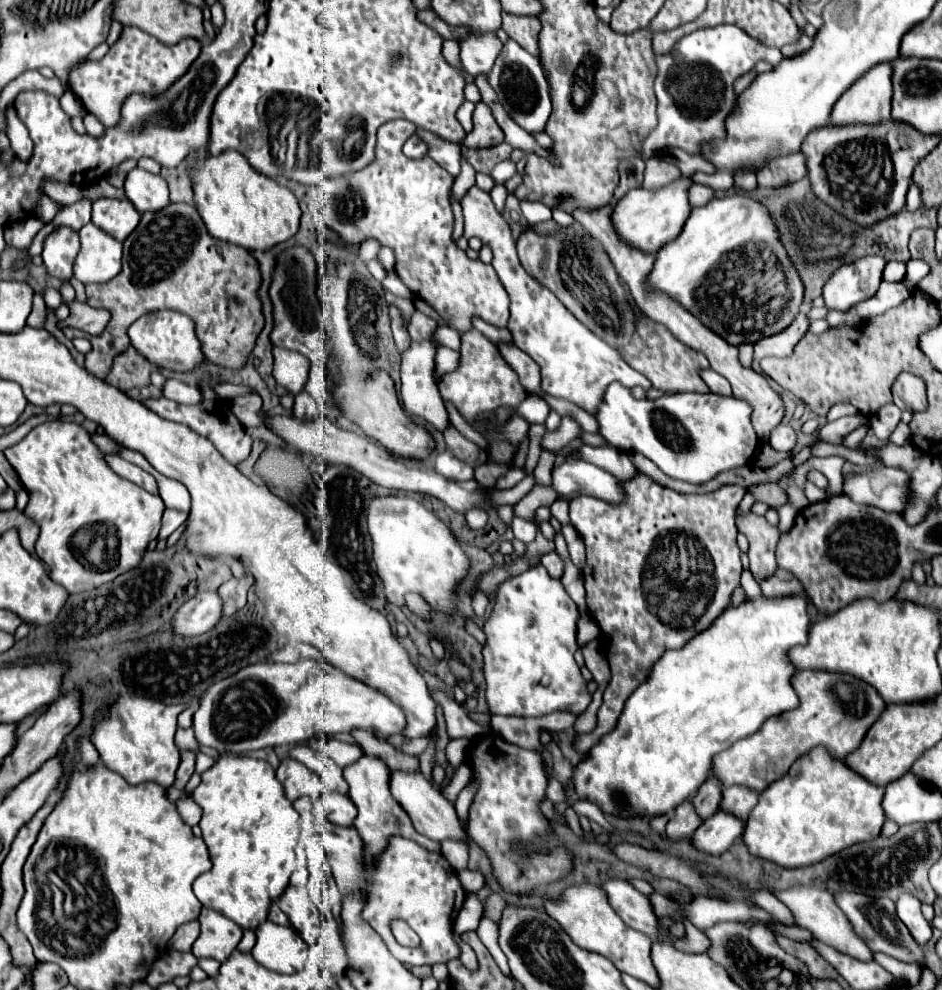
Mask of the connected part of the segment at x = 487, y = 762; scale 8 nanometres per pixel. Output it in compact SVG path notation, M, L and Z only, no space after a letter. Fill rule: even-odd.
M488 733L470 747L468 757L474 769L472 779L478 781L478 793L470 807L468 833L488 853L500 885L512 893L526 893L542 881L556 881L564 877L564 873L572 869L572 859L566 849L532 857L512 853L512 841L534 841L550 829L546 817L538 809L538 803L546 797L548 785L548 773L540 753L510 745L500 735Z

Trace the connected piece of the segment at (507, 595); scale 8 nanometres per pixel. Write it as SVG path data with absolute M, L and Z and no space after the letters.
M536 565L526 573L500 583L492 615L484 625L486 645L482 651L484 675L488 683L486 703L490 715L542 717L552 711L570 711L578 717L586 711L592 695L588 693L580 667L574 661L574 651L578 649L574 639L574 619L578 619L574 601L568 597L562 583L558 579L552 579L542 565Z

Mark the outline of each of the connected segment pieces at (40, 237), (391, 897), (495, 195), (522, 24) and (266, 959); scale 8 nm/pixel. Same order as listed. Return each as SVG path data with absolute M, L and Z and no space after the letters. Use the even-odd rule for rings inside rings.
M50 223L45 225L34 238L31 246L27 250L29 257L32 259L34 256L39 256L43 250L43 242L45 238L53 231L54 224Z
M326 821L326 827L320 831L322 845L326 847L328 861L334 871L334 879L342 895L352 891L366 891L366 903L362 917L364 921L382 937L388 951L400 961L408 965L434 965L434 963L448 963L460 957L460 947L454 939L454 919L450 917L454 907L456 915L460 913L466 895L454 867L446 861L442 853L432 853L420 847L412 839L392 837L386 851L380 855L372 869L364 865L364 843L352 827L338 827ZM402 919L406 921L420 937L420 947L408 949L398 945L398 941L390 933L390 921Z
M496 184L491 190L490 196L496 209L501 212L502 209L504 209L505 201L508 196L508 192L504 185Z
M502 15L502 27L508 33L510 39L518 41L528 53L540 59L540 49L538 49L538 33L542 29L540 19L534 17L524 17L524 15Z
M264 921L256 927L256 945L252 957L276 973L298 973L304 969L308 947L288 927Z

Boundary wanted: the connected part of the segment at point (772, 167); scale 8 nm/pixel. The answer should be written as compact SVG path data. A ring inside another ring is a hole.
M802 153L782 155L772 159L764 169L758 171L760 187L782 187L786 183L806 177L806 157Z

